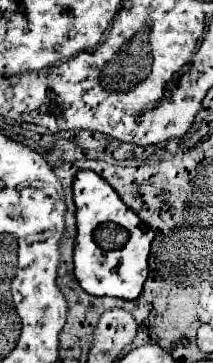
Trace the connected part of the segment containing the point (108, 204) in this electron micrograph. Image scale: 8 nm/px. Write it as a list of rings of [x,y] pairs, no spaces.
[[[80,171],[74,179],[76,203],[76,247],[74,275],[80,287],[90,295],[110,295],[120,299],[138,299],[148,277],[148,255],[154,231],[142,229],[142,219],[130,211],[118,193],[94,171]]]

